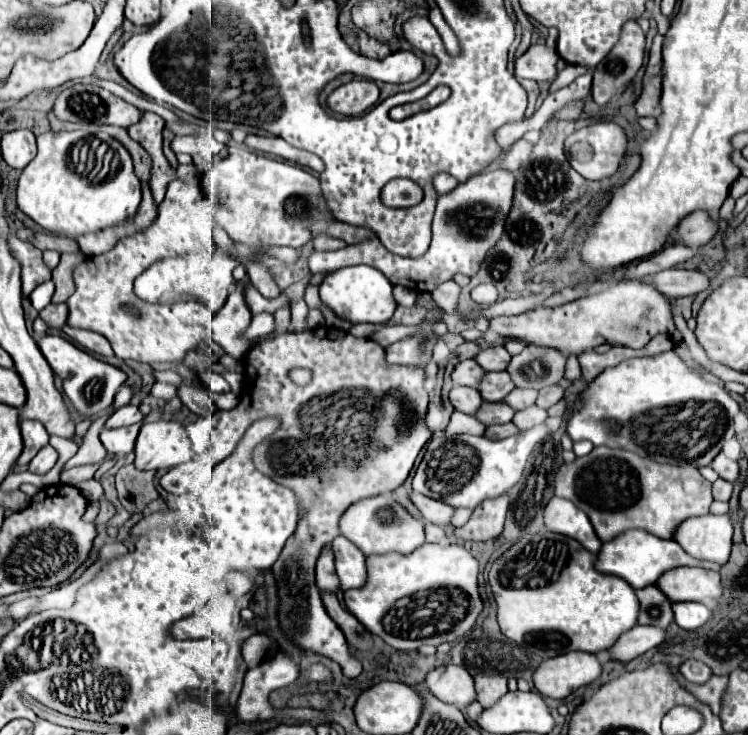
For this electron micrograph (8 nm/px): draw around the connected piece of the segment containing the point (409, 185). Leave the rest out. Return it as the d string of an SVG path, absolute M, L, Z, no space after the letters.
M392 179L384 185L380 199L388 207L408 207L418 203L418 185L408 179Z

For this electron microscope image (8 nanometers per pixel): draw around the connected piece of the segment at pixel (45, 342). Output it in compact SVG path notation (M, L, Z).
M46 335L38 341L38 347L46 361L50 363L52 371L62 379L62 389L66 397L82 417L90 419L112 407L116 391L126 383L126 373L122 369L96 359L94 355L76 347L70 339L62 335Z

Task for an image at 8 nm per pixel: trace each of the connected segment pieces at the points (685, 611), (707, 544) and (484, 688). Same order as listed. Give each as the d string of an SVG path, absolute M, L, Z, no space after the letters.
M674 603L674 619L682 629L700 629L710 621L710 617L712 611L702 603Z
M702 515L686 519L674 533L686 553L696 559L716 561L724 565L730 559L732 549L732 521L728 515Z
M476 675L476 691L478 691L478 703L488 709L488 705L494 705L502 695L508 693L506 677L502 675Z

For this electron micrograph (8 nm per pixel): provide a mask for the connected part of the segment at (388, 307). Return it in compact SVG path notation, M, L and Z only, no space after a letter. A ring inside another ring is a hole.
M368 265L342 267L330 273L320 285L320 299L340 319L350 321L350 323L388 323L396 309L392 283L384 277L384 273Z

